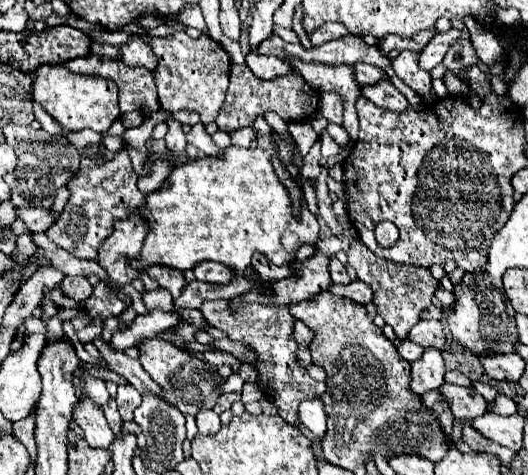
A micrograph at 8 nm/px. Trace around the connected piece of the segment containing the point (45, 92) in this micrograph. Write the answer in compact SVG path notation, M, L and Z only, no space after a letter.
M42 65L34 71L34 85L32 85L32 99L36 103L42 105L42 109L52 115L64 129L70 131L80 131L80 129L94 129L98 133L108 131L108 127L112 125L112 121L116 121L120 117L120 109L118 109L118 87L104 77L88 77L88 75L78 75L72 73L70 69L66 69L64 65Z

